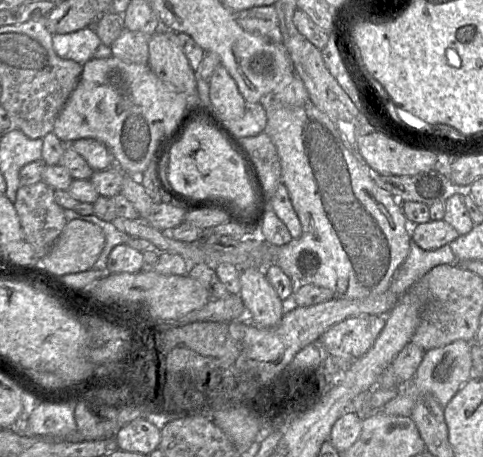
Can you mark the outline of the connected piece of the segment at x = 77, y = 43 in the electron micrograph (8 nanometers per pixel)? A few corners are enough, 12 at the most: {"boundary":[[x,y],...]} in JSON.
{"boundary":[[89,26],[53,34],[62,59],[81,65],[93,58],[101,40]]}

